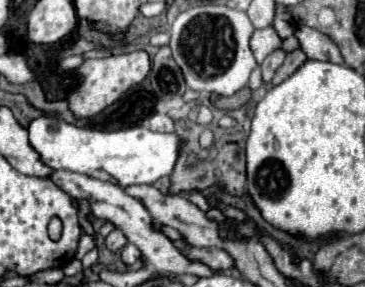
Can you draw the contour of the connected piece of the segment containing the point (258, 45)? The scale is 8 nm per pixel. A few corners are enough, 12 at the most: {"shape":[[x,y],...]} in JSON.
{"shape":[[273,27],[253,33],[251,49],[261,63],[275,49],[299,49],[295,35],[283,39]]}

